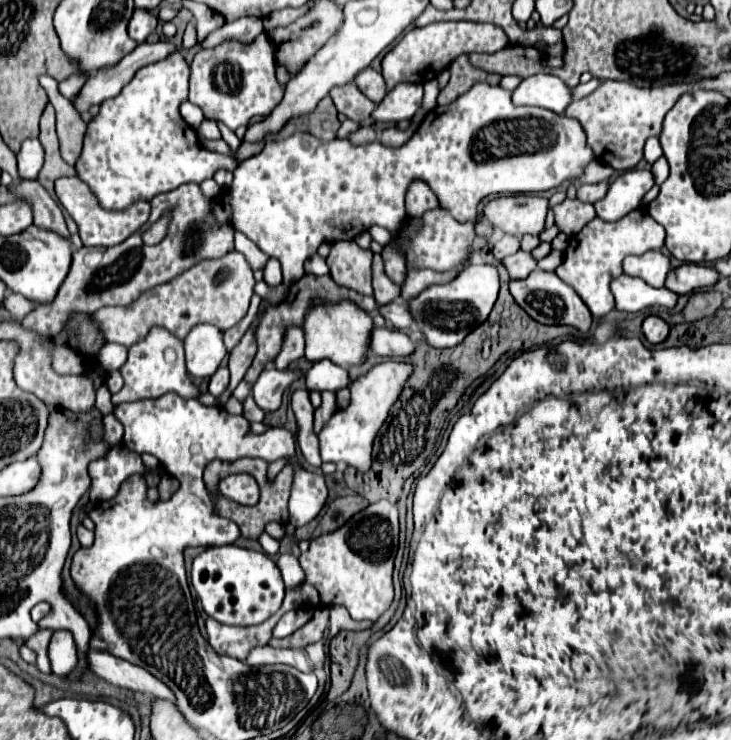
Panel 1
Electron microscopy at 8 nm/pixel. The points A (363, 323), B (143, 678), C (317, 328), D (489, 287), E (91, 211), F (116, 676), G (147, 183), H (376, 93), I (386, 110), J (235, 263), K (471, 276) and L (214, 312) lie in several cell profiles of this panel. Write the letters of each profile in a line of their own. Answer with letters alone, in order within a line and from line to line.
A C
B F
D K
E
G
H
I
J L

